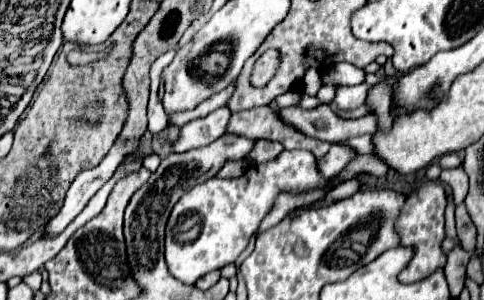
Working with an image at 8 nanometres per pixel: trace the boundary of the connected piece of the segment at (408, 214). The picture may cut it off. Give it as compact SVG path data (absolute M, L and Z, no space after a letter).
M421 182L419 186L413 188L405 196L405 206L401 206L401 214L397 218L397 234L401 234L399 246L411 246L413 248L413 258L411 262L401 270L397 276L403 284L413 284L429 274L433 274L439 268L445 268L447 264L447 254L441 250L441 242L445 238L445 190L441 182Z

